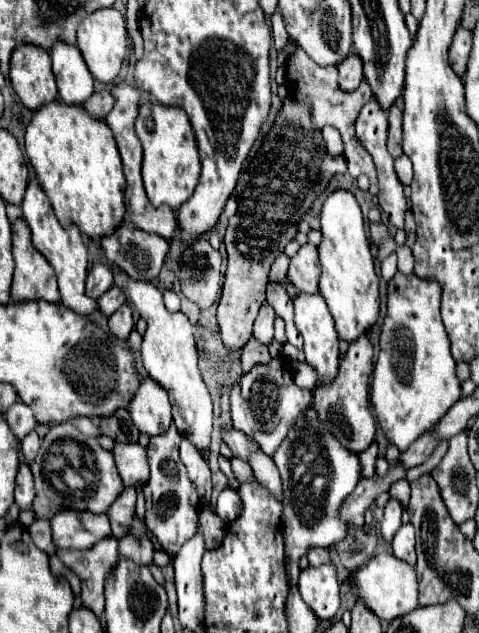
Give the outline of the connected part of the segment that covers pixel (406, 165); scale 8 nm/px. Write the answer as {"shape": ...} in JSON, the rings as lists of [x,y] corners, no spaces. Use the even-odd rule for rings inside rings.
{"shape":[[[399,156],[395,160],[395,172],[397,172],[397,178],[401,184],[409,184],[411,182],[411,176],[413,176],[413,168],[411,168],[411,160],[407,156]]]}

